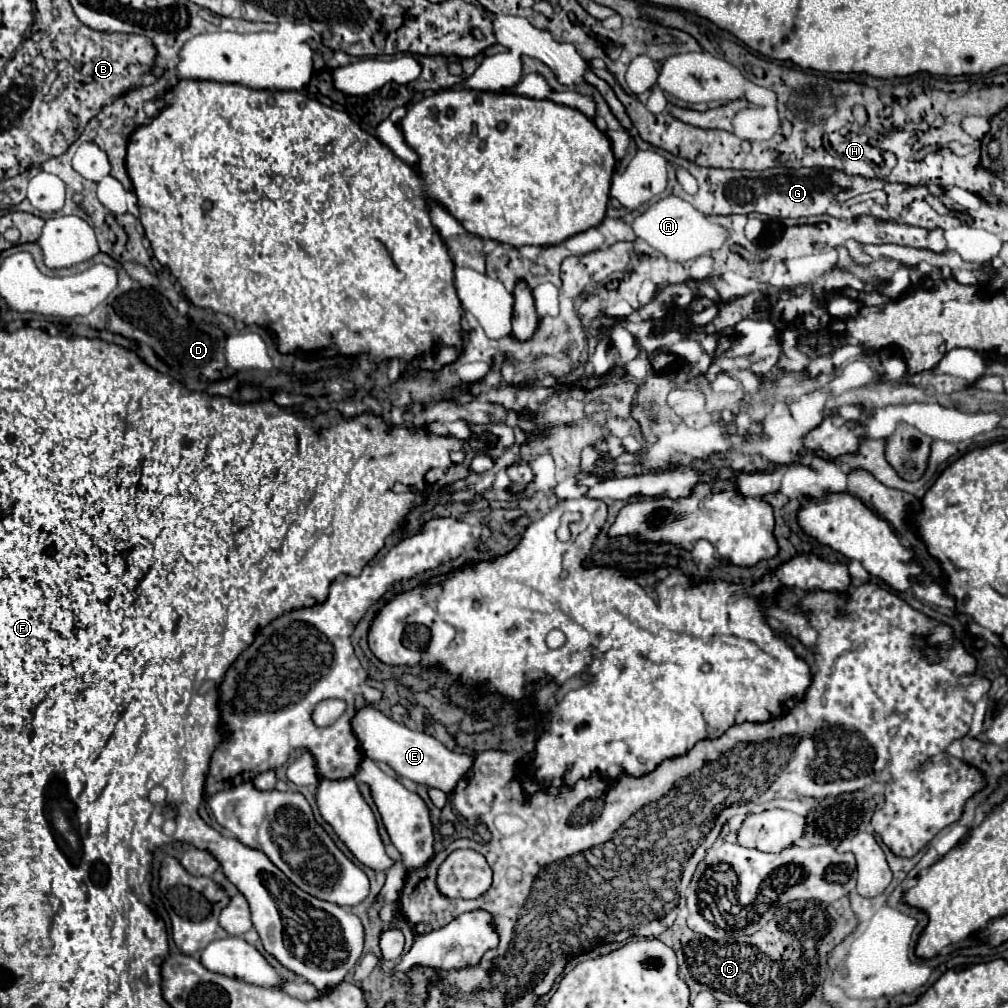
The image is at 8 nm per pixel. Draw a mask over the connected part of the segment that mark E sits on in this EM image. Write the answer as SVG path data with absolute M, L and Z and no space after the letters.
M365 705L355 711L355 717L351 719L351 727L355 737L359 739L359 745L365 753L365 757L373 761L383 761L387 763L395 773L427 787L437 787L445 793L451 793L457 781L471 769L473 757L449 751L443 743L439 743L435 737L423 733L423 731L413 731L405 725L399 725L391 721L387 715L377 711L371 705Z

